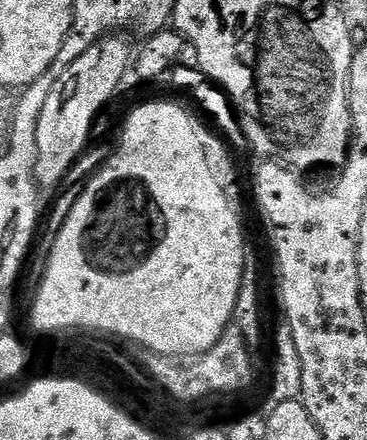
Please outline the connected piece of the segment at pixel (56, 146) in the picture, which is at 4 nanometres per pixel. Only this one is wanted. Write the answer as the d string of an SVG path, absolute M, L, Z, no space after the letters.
M118 37L100 39L83 57L71 61L67 69L55 81L47 101L43 104L43 113L39 113L37 126L37 164L35 173L42 188L53 187L73 167L73 162L81 155L81 150L89 143L89 134L93 131L93 122L97 111L105 107L105 102L117 91L125 70L131 67L131 51Z

